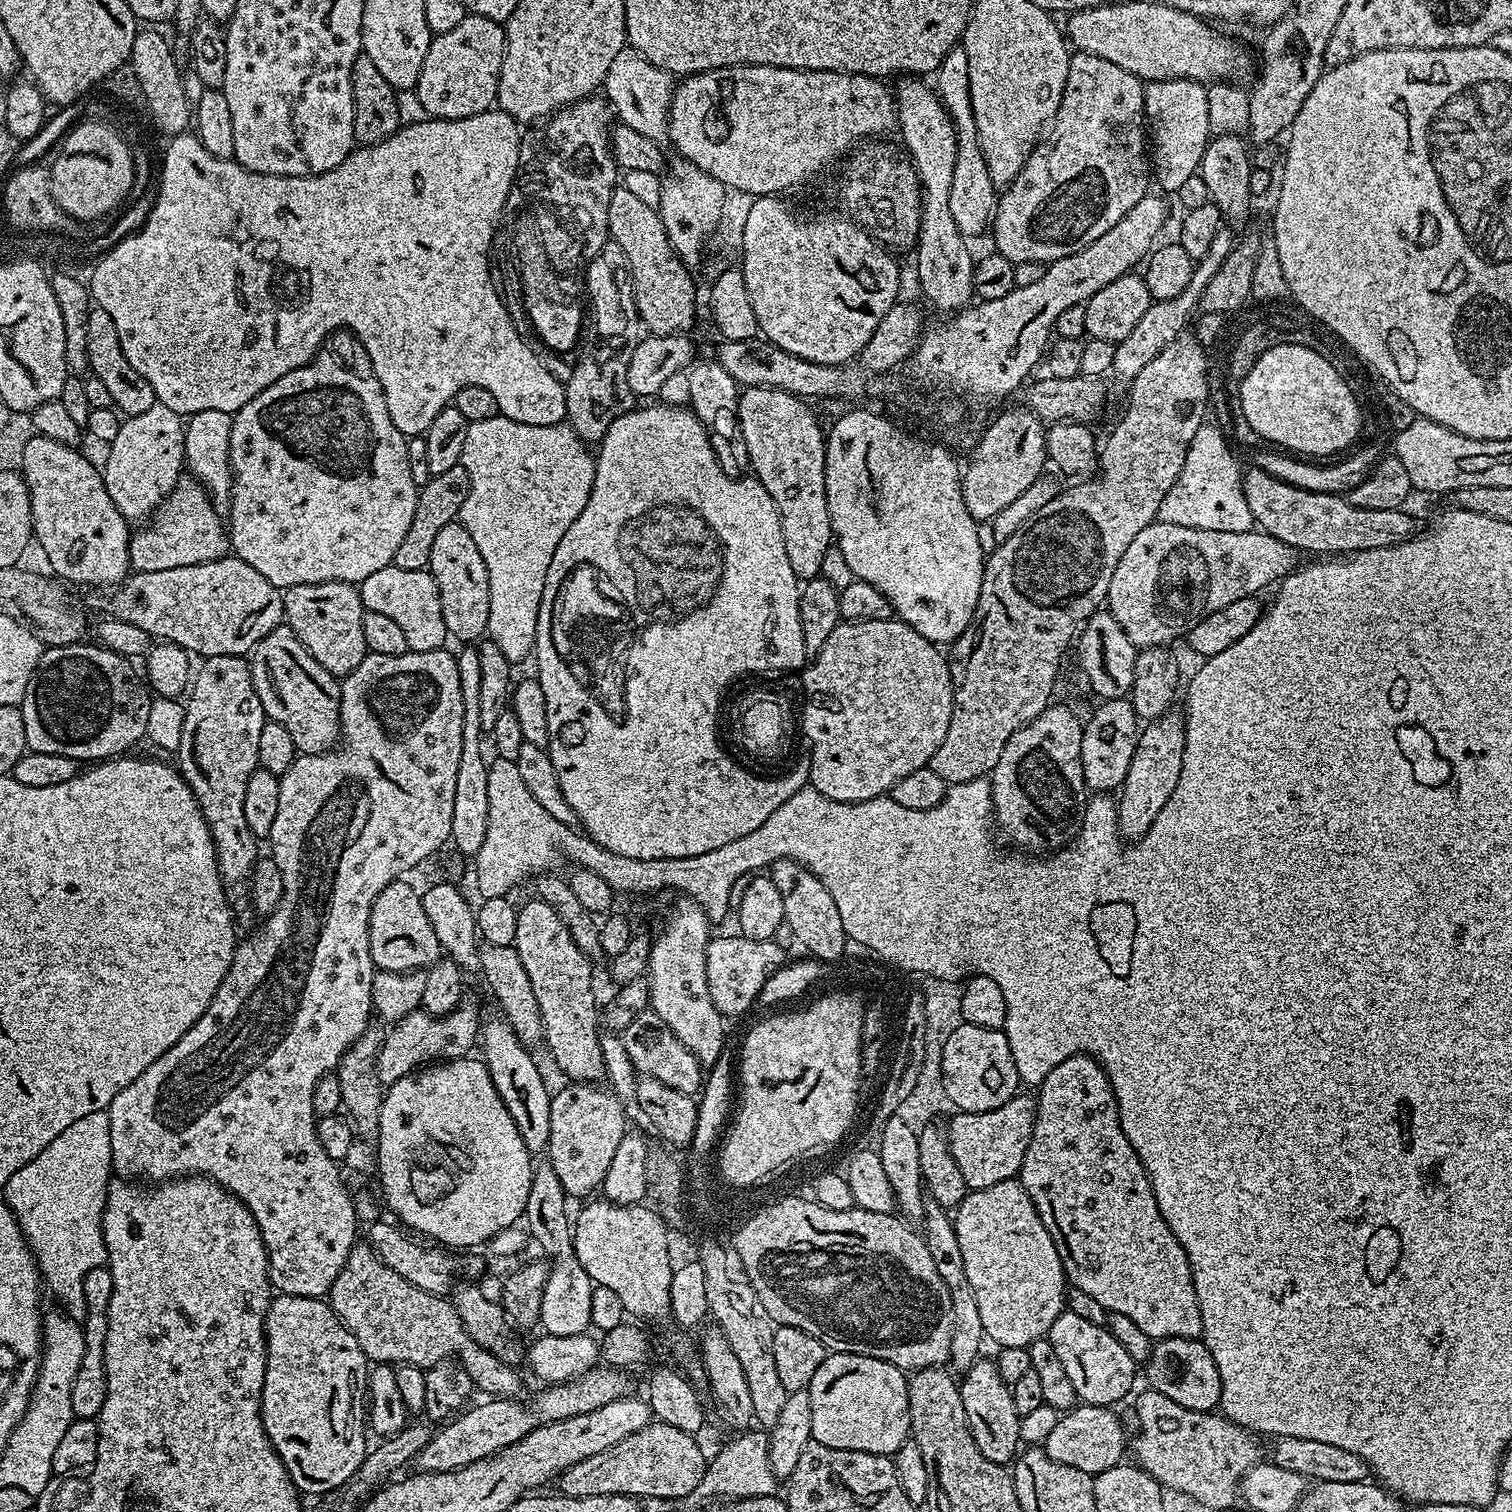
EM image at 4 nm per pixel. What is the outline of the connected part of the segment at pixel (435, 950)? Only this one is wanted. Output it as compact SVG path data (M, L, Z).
M403 879L394 881L378 898L370 914L370 954L372 963L381 972L424 970L441 959L442 949L430 918L422 910L421 893L415 892Z

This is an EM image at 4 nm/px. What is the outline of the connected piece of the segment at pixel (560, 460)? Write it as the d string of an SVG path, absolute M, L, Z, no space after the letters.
M499 415L469 423L459 464L466 474L470 474L470 494L466 494L466 502L462 502L458 523L470 530L470 538L474 538L490 578L487 639L501 647L502 654L506 654L510 661L519 662L527 656L529 659L536 647L538 610L546 586L546 574L550 570L550 558L554 558L562 534L570 530L574 518L582 514L590 498L596 474L595 455L567 422L554 426L530 426Z

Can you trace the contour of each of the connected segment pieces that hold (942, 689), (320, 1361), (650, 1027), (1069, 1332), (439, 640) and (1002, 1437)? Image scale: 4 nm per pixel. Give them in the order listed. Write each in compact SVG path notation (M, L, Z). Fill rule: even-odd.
M899 618L890 620L857 620L855 622L841 622L834 634L826 638L822 650L817 656L811 657L810 663L802 673L802 731L807 747L812 747L812 757L806 760L810 786L818 790L826 798L834 802L857 804L863 800L873 800L879 796L887 796L895 784L902 782L906 774L914 774L914 770L927 768L930 758L934 758L934 750L942 746L942 738L946 738L950 718L952 717L952 679L948 669L948 656L937 645L931 644L918 630Z
M276 1294L272 1297L272 1305L268 1307L266 1322L264 1323L264 1337L266 1338L266 1378L262 1382L262 1394L260 1395L260 1417L262 1426L294 1486L302 1494L313 1492L314 1495L320 1496L323 1492L332 1492L335 1488L343 1489L356 1475L358 1466L362 1466L366 1453L369 1451L370 1443L364 1437L364 1428L366 1432L366 1381L369 1379L368 1367L369 1361L364 1355L364 1351L358 1346L358 1338L350 1334L350 1330L334 1314L331 1303L324 1298L302 1298L301 1296L286 1296Z
M639 1012L634 1022L626 1026L622 1039L626 1046L626 1054L630 1054L630 1062L640 1076L658 1078L658 1082L666 1082L666 1086L687 1096L696 1096L701 1091L706 1079L705 1069L698 1062L698 1058L694 1058L694 1054L690 1054L690 1050L686 1050L682 1042L678 1042L674 1030L670 1030L670 1026L666 1026L666 1022L662 1022L662 1018L658 1018L656 1012Z
M1065 1310L1054 1320L1046 1338L1061 1359L1079 1401L1111 1407L1129 1394L1136 1378L1138 1364L1107 1327L1087 1322L1086 1318Z
M391 563L375 574L370 574L370 578L363 580L358 587L367 611L388 616L396 625L402 626L402 635L411 651L434 651L449 643L446 622L442 622L442 602L438 598L438 586L431 572L402 570Z
M995 1359L975 1360L968 1367L967 1372L963 1373L959 1386L962 1394L962 1406L966 1406L966 1418L970 1422L974 1442L978 1442L978 1450L982 1450L982 1454L986 1454L986 1458L990 1458L990 1462L1007 1465L1017 1455L1022 1444L1020 1438L1021 1417L1018 1410L1014 1410L1012 1389L1002 1378Z

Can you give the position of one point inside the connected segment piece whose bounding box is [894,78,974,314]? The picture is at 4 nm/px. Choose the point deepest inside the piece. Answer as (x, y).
(945, 266)

